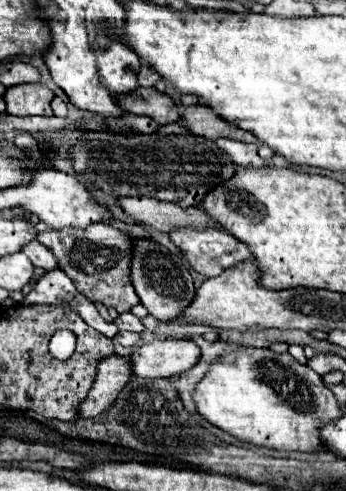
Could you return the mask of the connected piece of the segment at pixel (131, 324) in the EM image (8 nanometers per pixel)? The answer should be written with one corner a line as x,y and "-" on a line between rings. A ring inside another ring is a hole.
124,312
116,318
116,326
118,330
128,330
128,332
144,332
146,328
142,326
142,322
132,314
132,312

